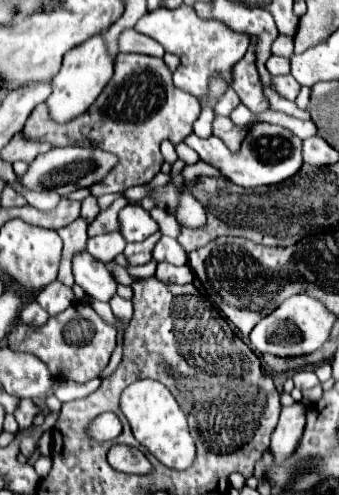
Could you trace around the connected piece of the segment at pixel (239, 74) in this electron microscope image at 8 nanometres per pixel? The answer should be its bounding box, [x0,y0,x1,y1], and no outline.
[232,50,268,112]

